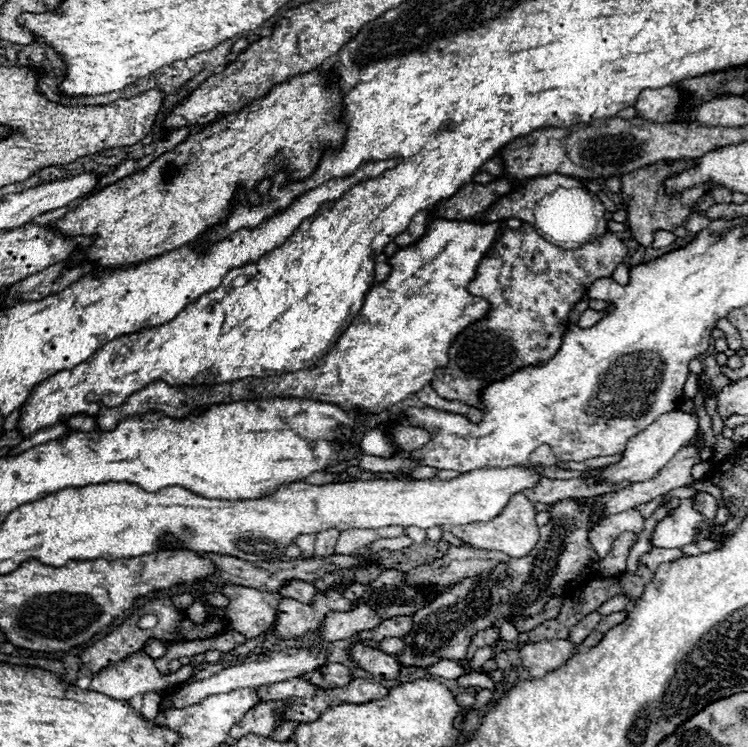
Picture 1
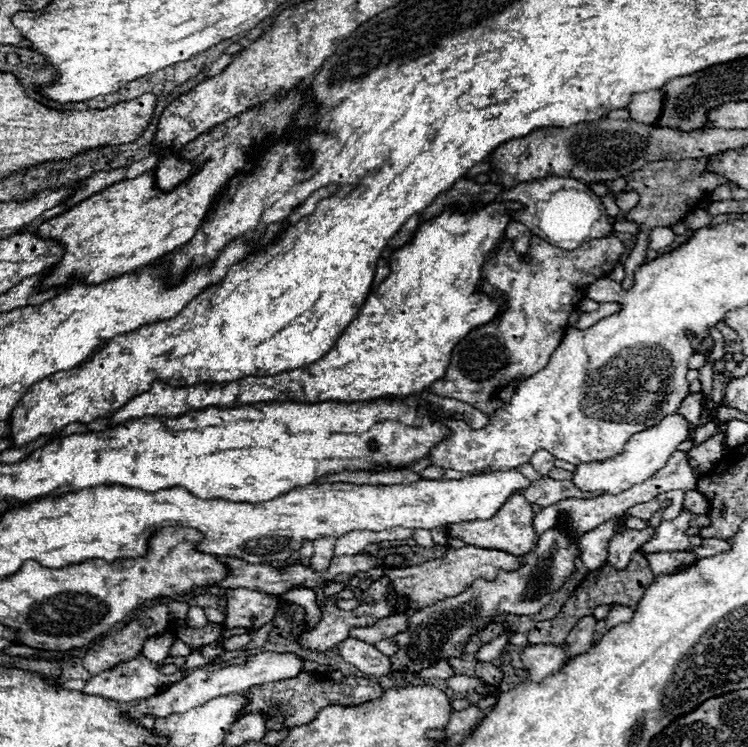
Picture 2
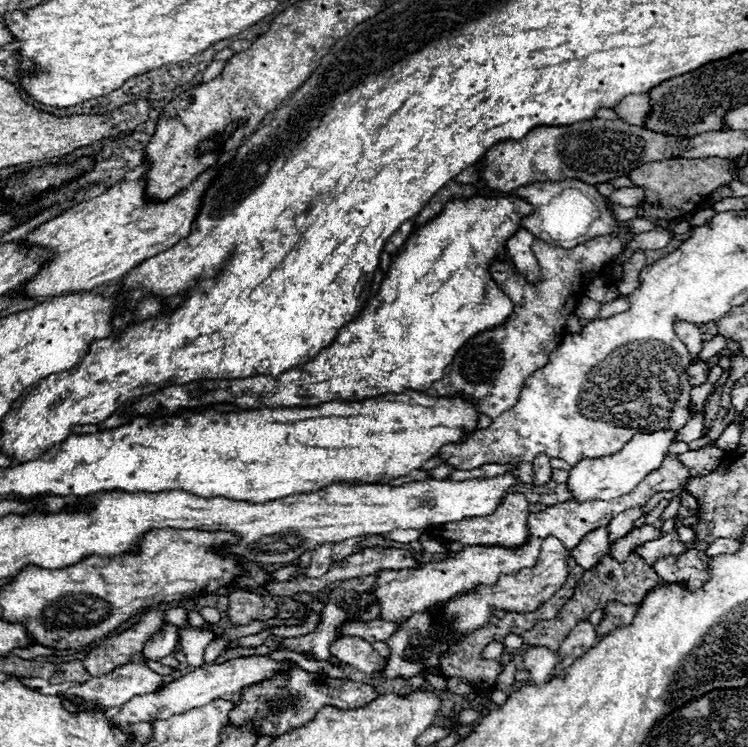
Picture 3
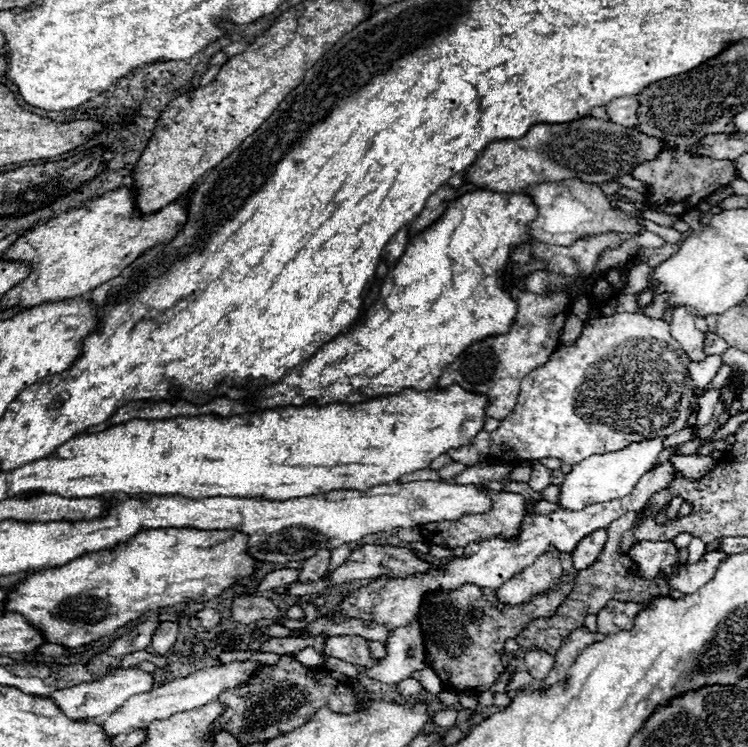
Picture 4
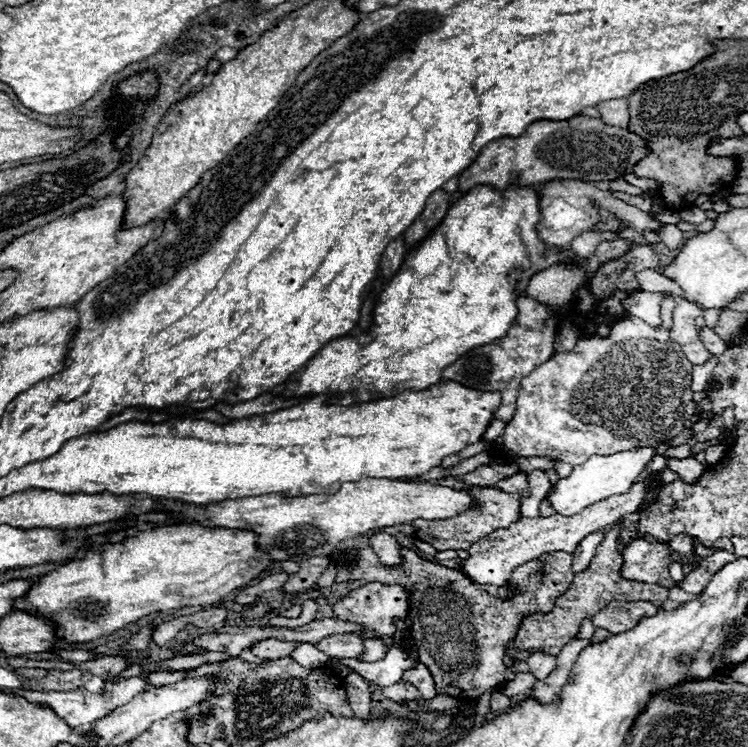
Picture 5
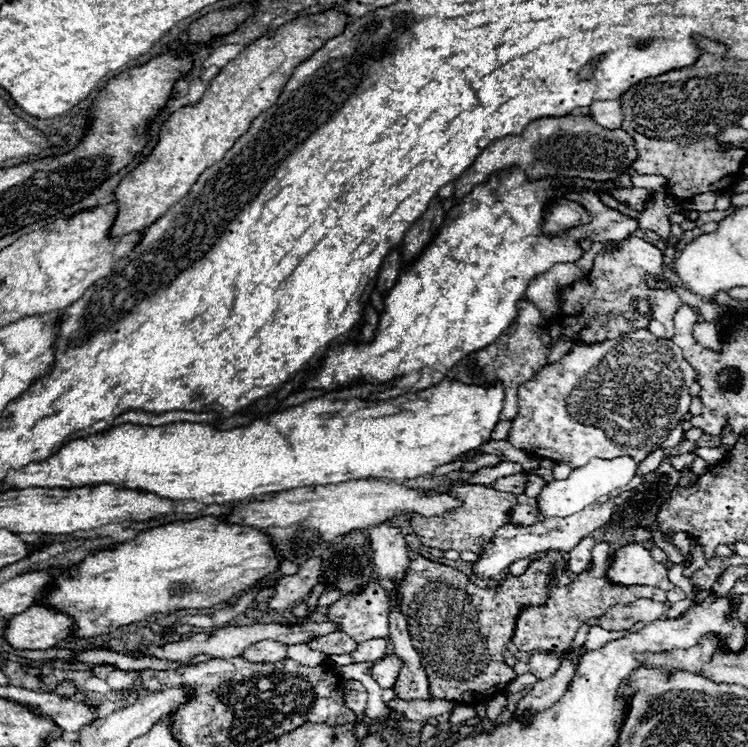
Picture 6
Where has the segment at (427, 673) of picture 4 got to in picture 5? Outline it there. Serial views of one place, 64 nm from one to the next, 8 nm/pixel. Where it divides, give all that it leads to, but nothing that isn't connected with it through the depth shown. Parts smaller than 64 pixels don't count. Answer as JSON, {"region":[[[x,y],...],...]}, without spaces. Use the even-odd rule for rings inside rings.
{"region":[[[420,662],[416,664],[416,668],[404,672],[402,682],[412,682],[412,684],[420,690],[420,696],[426,698],[426,700],[430,700],[430,698],[434,698],[434,696],[438,694],[438,692],[436,692],[436,684],[434,684],[432,674],[430,674],[428,668],[426,668],[424,664],[420,664]]]}

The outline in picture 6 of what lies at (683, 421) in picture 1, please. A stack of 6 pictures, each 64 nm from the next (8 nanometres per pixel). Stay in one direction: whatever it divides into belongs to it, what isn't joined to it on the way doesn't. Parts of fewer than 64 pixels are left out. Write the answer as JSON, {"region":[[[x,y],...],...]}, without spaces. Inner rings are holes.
{"region":[[[618,456],[612,460],[604,460],[604,458],[592,458],[586,466],[572,470],[572,474],[566,480],[554,480],[550,482],[538,498],[538,510],[540,514],[544,514],[546,518],[550,516],[572,516],[578,514],[580,510],[584,510],[586,506],[598,502],[600,496],[610,494],[616,488],[626,486],[634,476],[636,476],[638,464],[634,462],[634,458],[630,456]]]}

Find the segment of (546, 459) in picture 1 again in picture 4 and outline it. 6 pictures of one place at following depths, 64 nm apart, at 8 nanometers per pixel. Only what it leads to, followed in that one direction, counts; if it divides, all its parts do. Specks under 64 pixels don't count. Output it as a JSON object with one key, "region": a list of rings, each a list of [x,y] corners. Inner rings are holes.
{"region":[[[534,464],[532,466],[532,474],[530,474],[530,488],[532,490],[542,490],[550,484],[550,470],[544,464]]]}

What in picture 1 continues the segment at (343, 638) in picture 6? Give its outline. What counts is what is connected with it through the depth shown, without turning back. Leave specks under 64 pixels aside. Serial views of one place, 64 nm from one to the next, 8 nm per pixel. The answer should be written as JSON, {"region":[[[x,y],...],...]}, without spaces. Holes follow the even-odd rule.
{"region":[[[356,644],[352,650],[352,658],[358,662],[360,668],[364,668],[372,676],[380,676],[384,680],[396,680],[402,666],[394,656],[388,656],[380,650]]]}

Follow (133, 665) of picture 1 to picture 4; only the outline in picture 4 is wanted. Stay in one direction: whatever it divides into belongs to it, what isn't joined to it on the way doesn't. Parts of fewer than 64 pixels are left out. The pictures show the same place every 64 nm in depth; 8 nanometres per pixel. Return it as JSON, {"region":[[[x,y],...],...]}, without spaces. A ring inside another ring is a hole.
{"region":[[[116,668],[112,674],[106,674],[102,678],[96,678],[92,682],[84,682],[72,688],[56,690],[50,694],[50,698],[60,706],[60,710],[70,718],[70,720],[94,720],[112,714],[118,710],[130,696],[136,696],[140,692],[150,692],[154,686],[154,678],[150,672],[138,670],[138,668]]]}

